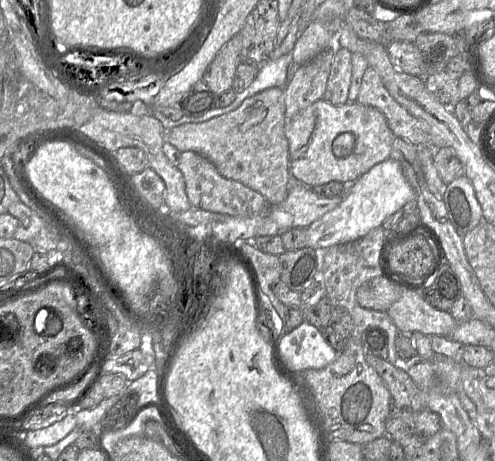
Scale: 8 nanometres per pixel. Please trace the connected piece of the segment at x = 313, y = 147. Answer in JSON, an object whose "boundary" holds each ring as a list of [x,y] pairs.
{"boundary":[[[318,100],[286,119],[289,173],[307,187],[331,181],[351,185],[374,165],[390,158],[395,134],[385,115],[376,107],[359,102],[332,105]]]}

